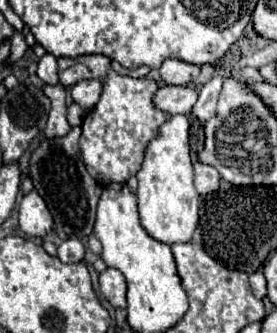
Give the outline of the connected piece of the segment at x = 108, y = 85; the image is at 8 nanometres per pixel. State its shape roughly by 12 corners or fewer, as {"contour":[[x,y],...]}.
{"contour":[[105,55],[59,57],[59,81],[101,79],[79,139],[99,185],[125,183],[169,119],[157,83]]}

